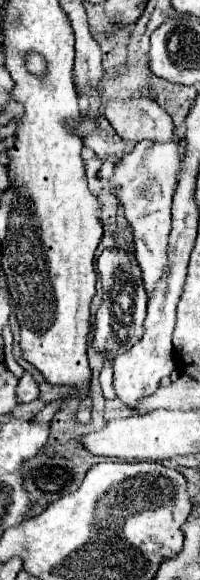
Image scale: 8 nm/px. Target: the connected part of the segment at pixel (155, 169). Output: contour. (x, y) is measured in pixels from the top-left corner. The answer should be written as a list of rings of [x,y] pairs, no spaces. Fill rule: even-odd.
[[[184,127],[174,129],[174,141],[170,143],[152,143],[140,141],[134,151],[124,155],[122,161],[114,167],[110,179],[110,193],[118,197],[124,207],[124,217],[134,233],[134,253],[144,275],[144,287],[148,293],[154,291],[158,279],[166,267],[166,247],[170,235],[170,205],[174,195],[178,165],[178,141],[184,137]]]

